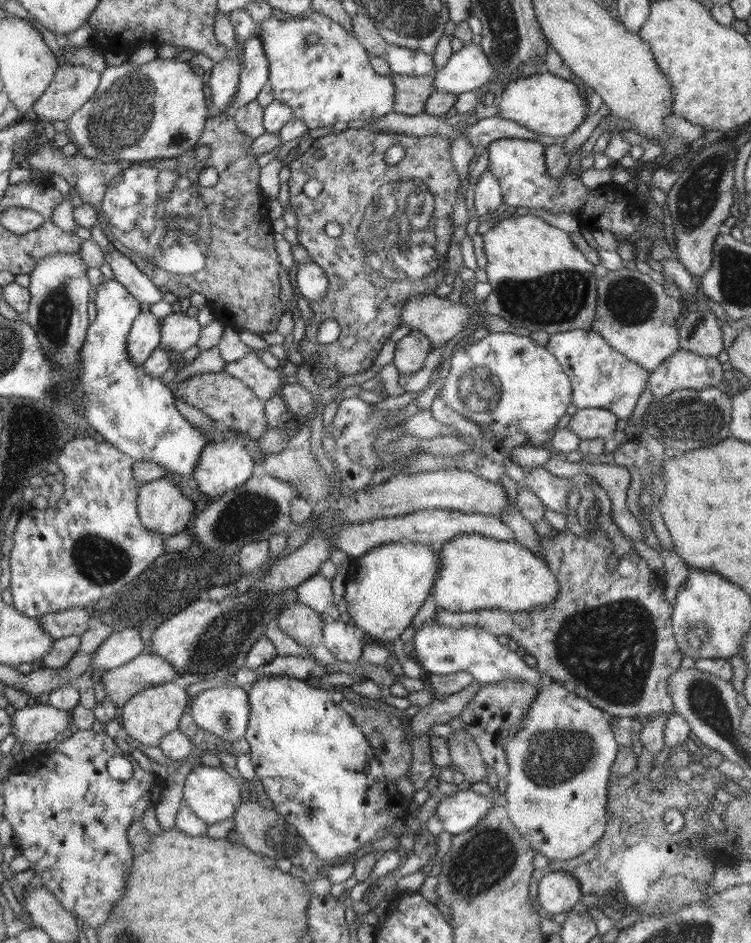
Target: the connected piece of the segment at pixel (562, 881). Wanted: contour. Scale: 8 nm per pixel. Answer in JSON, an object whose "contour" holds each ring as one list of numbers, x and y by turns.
{"contour":[[547,872,539,880,538,902,550,915,572,909,581,896,580,883,569,872]]}

